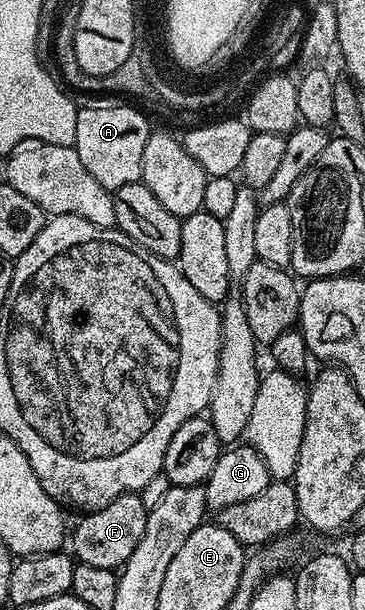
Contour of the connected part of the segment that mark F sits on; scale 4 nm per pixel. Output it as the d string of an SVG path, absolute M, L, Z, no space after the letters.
M122 493L109 507L95 509L80 516L79 526L69 533L69 549L76 562L89 567L118 570L137 551L141 535L145 535L147 508L139 493Z

